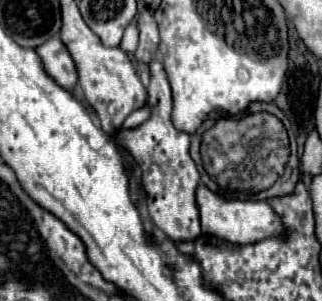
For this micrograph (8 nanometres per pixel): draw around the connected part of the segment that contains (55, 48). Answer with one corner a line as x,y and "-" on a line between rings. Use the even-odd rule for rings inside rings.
50,38
48,42
44,42
42,46
36,48
38,56
44,62
46,72
64,88
74,88
78,82
78,74
76,74
76,66
66,50
66,46
62,44
60,38

